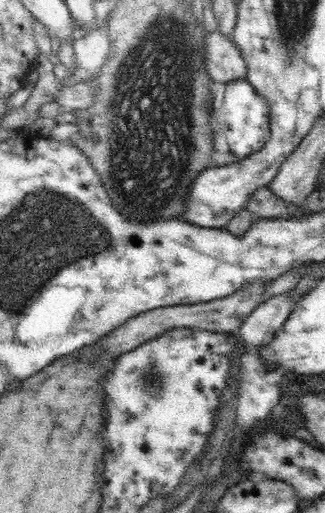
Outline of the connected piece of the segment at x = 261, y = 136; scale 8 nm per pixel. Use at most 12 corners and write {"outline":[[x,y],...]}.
{"outline":[[245,77],[229,81],[217,128],[239,159],[269,138],[270,107]]}

